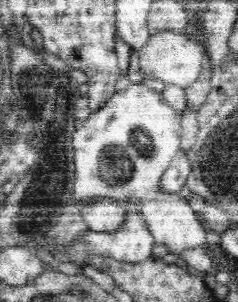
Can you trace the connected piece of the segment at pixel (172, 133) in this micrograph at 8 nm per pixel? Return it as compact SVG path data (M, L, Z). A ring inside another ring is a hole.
M131 83L126 90L115 93L101 109L90 113L83 125L73 132L73 161L75 185L71 203L82 211L89 198L109 197L124 202L126 208L135 208L145 220L155 243L166 245L170 252L180 254L206 244L205 228L199 222L190 203L179 193L163 193L160 181L173 157L180 151L181 113L163 101L161 92L153 91L142 83Z

